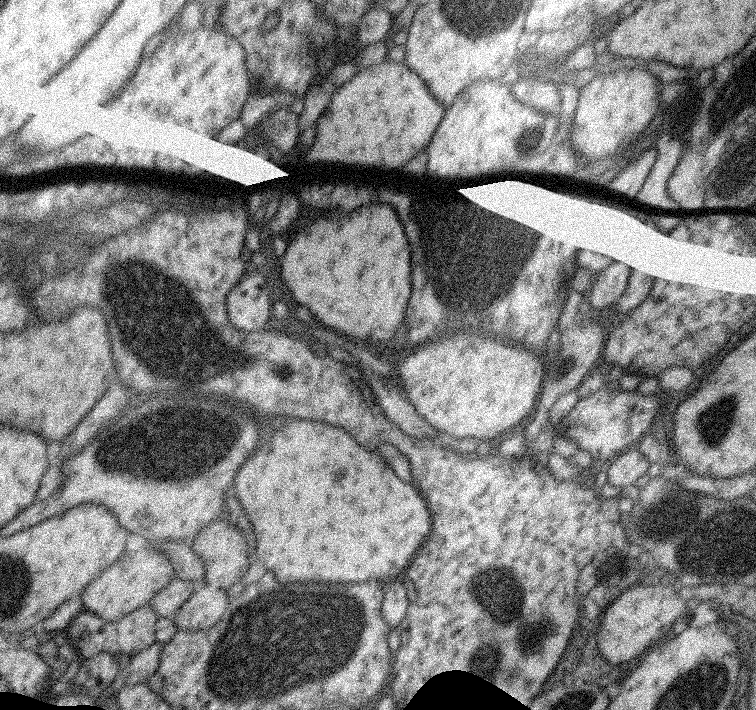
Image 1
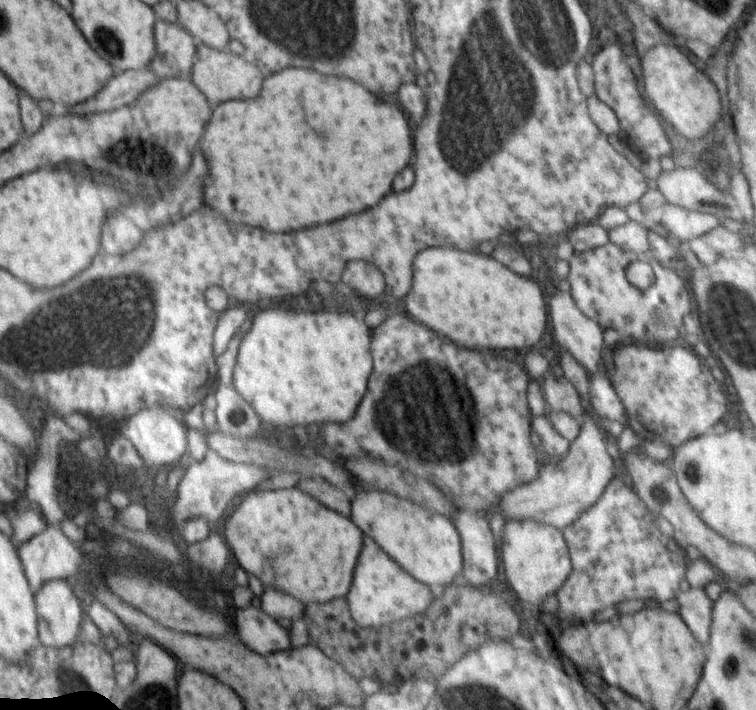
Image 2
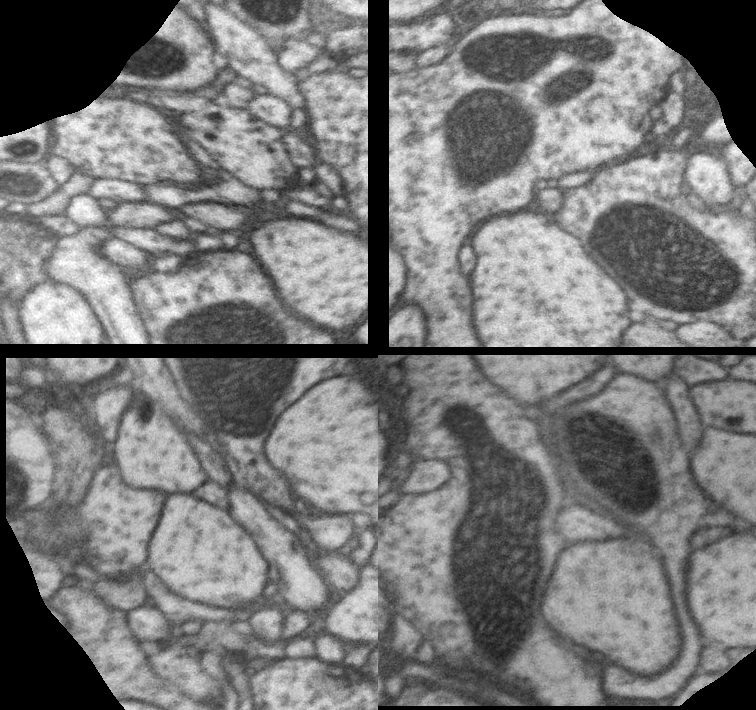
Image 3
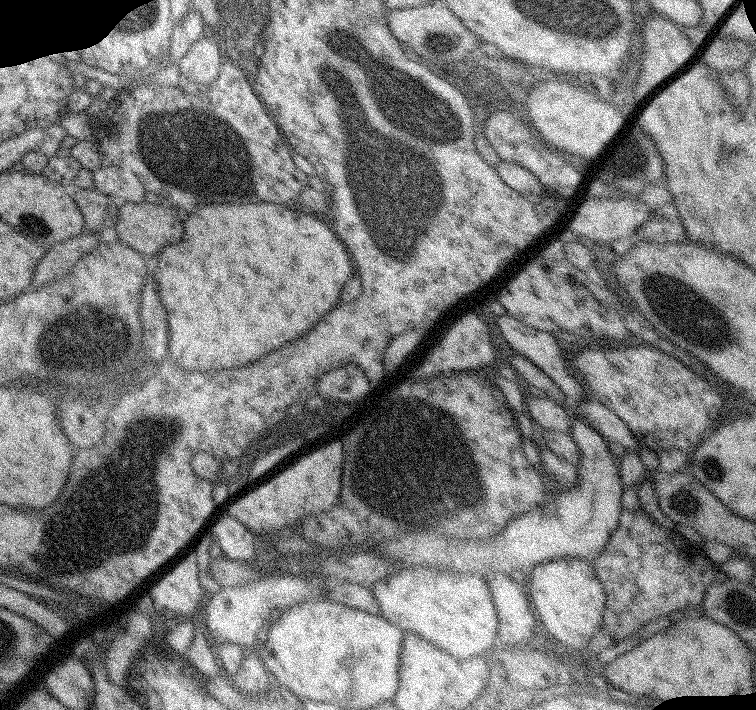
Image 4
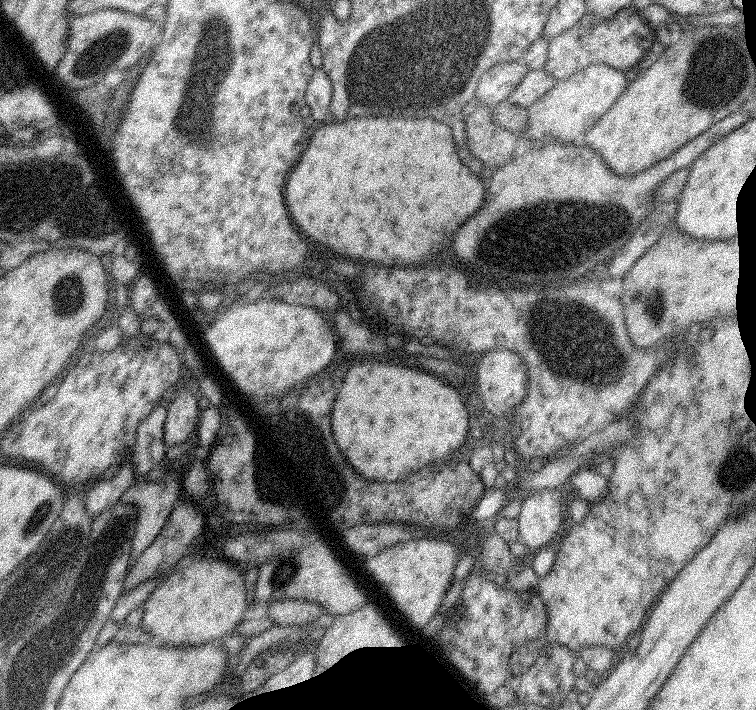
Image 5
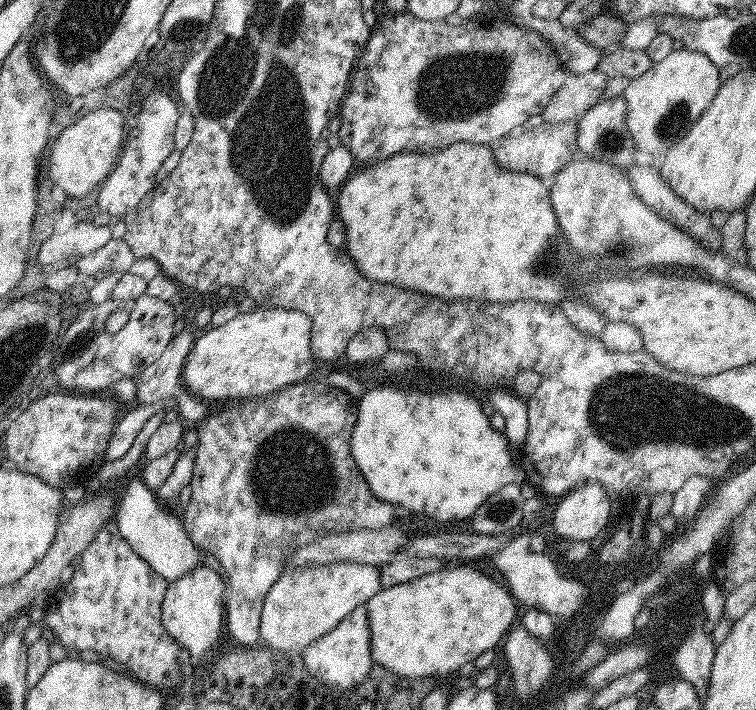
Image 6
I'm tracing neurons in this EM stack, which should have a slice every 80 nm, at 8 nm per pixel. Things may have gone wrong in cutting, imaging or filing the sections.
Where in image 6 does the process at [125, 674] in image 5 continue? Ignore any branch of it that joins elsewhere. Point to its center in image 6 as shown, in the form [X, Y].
[77, 708]

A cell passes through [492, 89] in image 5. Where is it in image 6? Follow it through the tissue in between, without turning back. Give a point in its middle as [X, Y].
[578, 94]

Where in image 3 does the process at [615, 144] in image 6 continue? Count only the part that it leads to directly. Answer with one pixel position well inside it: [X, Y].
[691, 370]

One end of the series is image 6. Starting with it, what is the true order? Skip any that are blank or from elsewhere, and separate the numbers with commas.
6, 2, 4, 3, 1, 5

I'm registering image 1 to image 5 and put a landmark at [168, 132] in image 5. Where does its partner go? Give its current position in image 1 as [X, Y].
[531, 611]

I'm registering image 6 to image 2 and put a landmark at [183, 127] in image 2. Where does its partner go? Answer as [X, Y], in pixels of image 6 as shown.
[574, 210]

